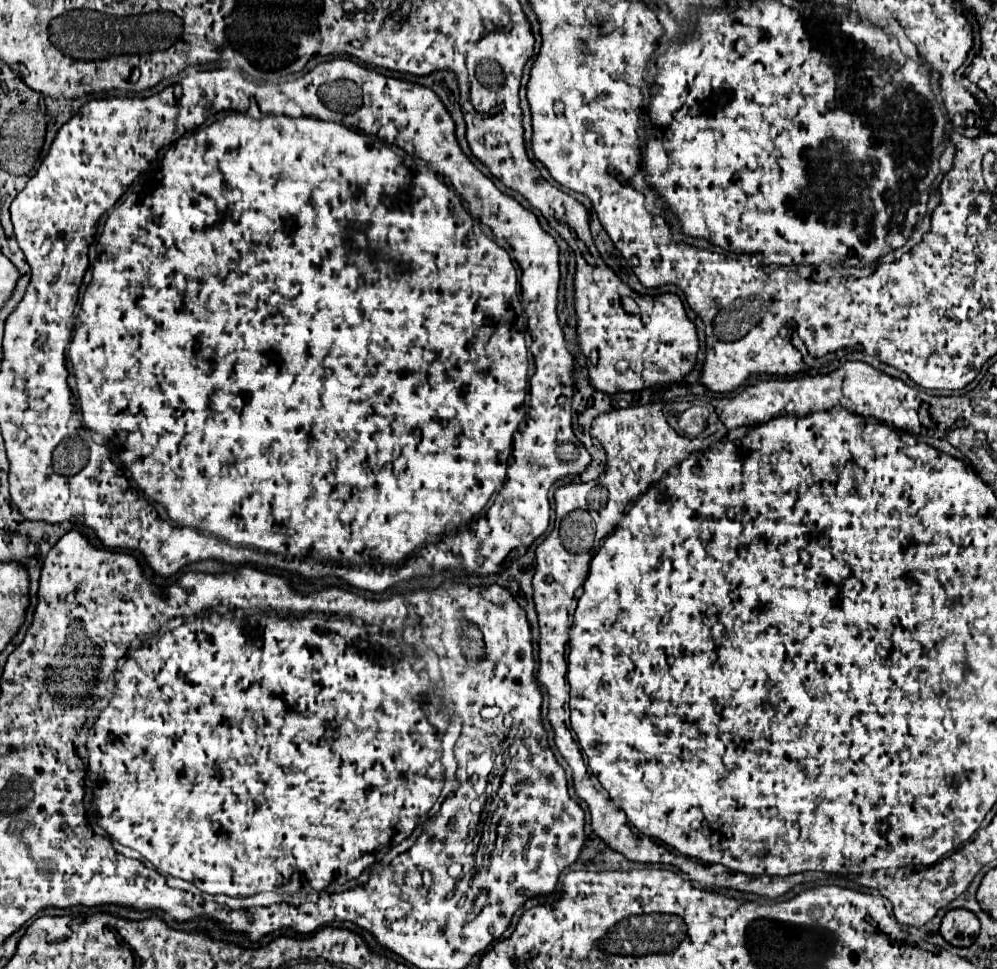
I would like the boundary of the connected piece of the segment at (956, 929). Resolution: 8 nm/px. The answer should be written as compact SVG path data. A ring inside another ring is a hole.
M965 908L949 910L941 922L941 936L951 946L971 946L979 936L979 920Z

